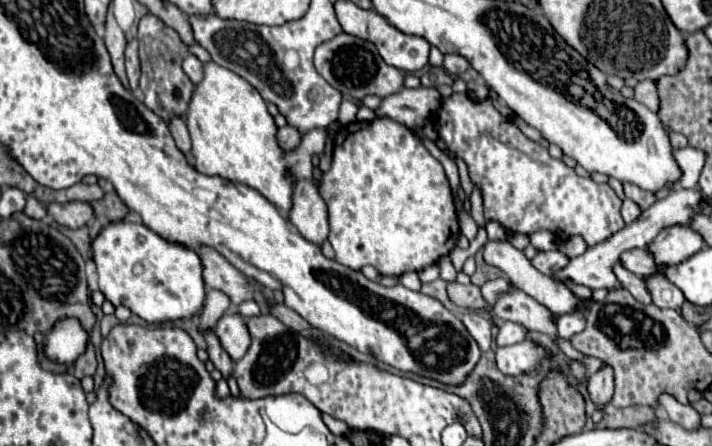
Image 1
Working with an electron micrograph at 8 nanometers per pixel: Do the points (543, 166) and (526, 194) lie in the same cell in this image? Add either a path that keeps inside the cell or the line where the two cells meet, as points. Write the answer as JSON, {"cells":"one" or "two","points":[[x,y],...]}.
{"cells":"one","points":[[535,182]]}

